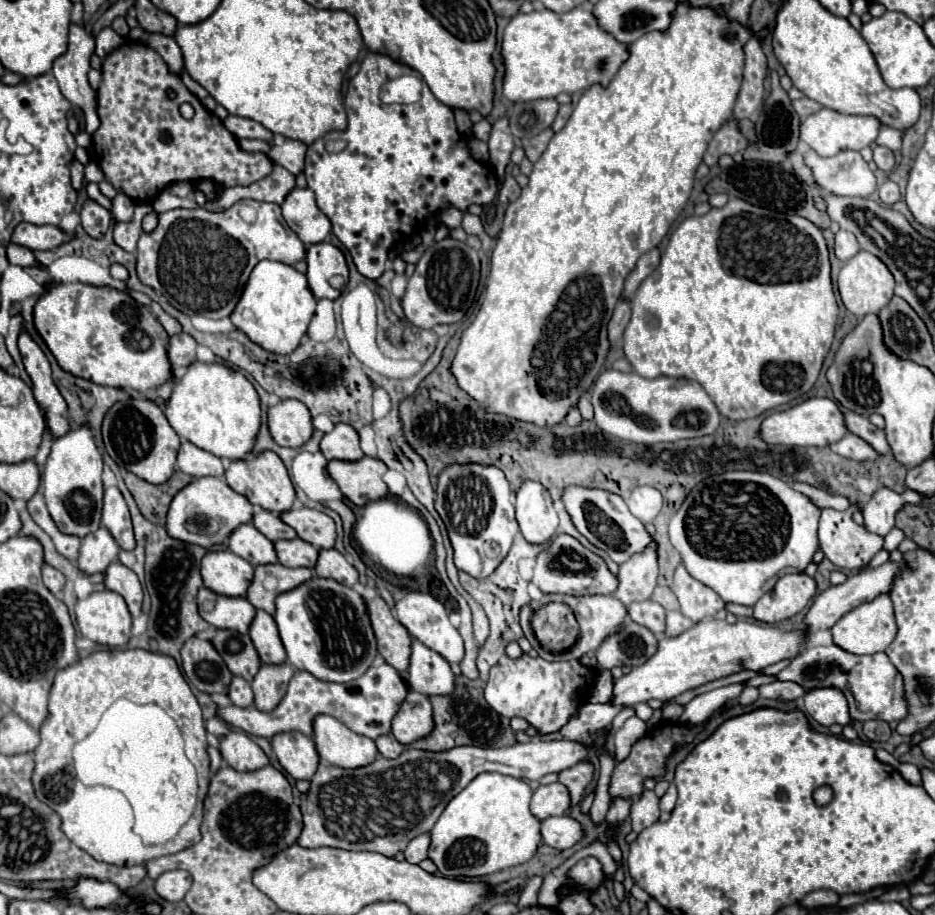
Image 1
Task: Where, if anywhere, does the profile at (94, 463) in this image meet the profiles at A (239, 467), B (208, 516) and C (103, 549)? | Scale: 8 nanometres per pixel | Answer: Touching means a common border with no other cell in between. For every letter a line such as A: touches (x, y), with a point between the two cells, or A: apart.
A: apart
B: apart
C: touches (90, 532)

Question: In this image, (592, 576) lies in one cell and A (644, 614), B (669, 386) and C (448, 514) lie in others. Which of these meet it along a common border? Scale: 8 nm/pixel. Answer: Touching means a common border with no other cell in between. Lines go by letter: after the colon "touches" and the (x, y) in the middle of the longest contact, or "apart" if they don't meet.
A: apart
B: apart
C: apart

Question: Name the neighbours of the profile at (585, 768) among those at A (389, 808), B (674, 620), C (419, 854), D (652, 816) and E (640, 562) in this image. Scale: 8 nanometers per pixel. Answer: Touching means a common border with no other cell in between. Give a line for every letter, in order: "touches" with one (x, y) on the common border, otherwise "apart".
A: touches (572, 766)
B: apart
C: apart
D: apart
E: apart

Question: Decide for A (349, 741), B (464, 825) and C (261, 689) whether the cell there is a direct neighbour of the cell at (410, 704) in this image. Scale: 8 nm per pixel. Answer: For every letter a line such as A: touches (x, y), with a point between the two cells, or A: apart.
A: apart
B: apart
C: apart

